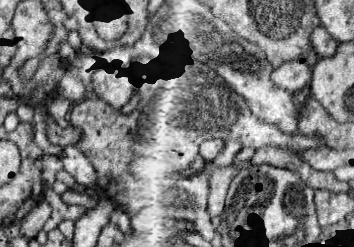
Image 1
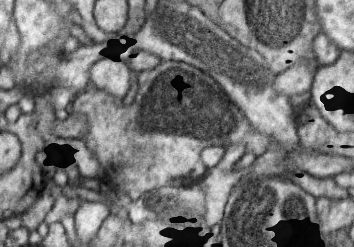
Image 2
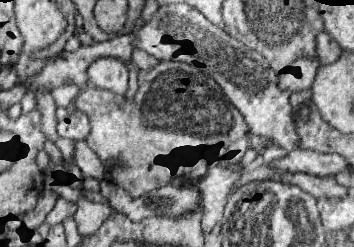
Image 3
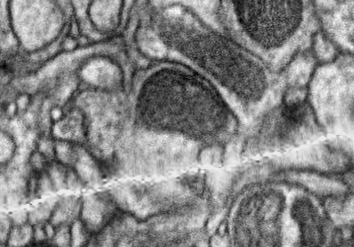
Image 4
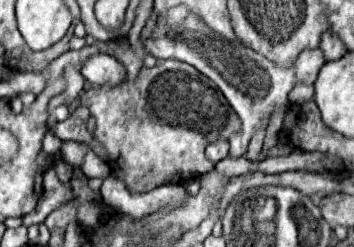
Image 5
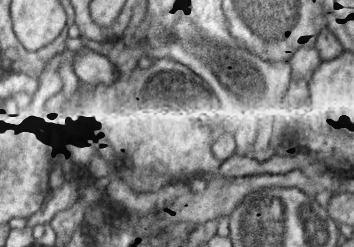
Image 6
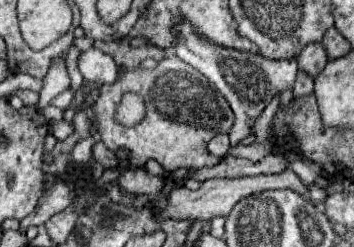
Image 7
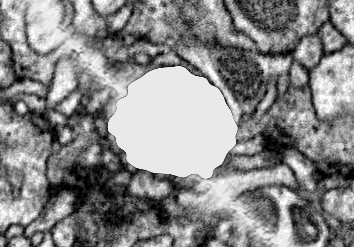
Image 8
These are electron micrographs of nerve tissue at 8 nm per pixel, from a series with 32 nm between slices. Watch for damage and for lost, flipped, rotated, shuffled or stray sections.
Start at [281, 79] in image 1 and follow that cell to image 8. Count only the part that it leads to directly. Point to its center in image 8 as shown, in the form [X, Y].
[309, 52]

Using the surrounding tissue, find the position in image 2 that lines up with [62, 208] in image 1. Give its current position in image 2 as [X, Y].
[62, 200]

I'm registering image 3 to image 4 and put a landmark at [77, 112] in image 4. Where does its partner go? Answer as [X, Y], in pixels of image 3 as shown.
[82, 111]

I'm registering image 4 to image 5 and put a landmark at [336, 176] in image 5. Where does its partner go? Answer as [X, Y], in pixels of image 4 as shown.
[341, 175]

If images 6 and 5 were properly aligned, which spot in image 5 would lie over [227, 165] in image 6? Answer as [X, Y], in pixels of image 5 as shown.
[221, 165]

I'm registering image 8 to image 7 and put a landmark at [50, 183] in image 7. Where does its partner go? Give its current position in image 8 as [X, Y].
[55, 188]

